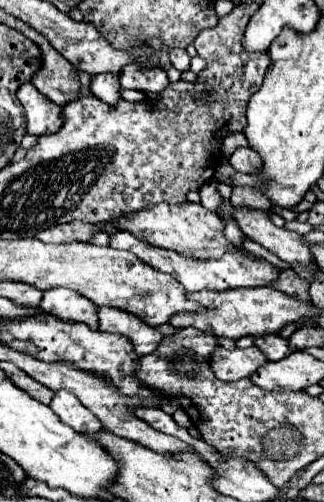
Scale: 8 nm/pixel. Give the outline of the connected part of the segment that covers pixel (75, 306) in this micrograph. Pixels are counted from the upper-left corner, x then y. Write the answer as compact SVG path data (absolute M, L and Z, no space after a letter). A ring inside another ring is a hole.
M51 288L43 292L41 308L67 322L83 322L89 328L97 328L97 308L75 290Z

